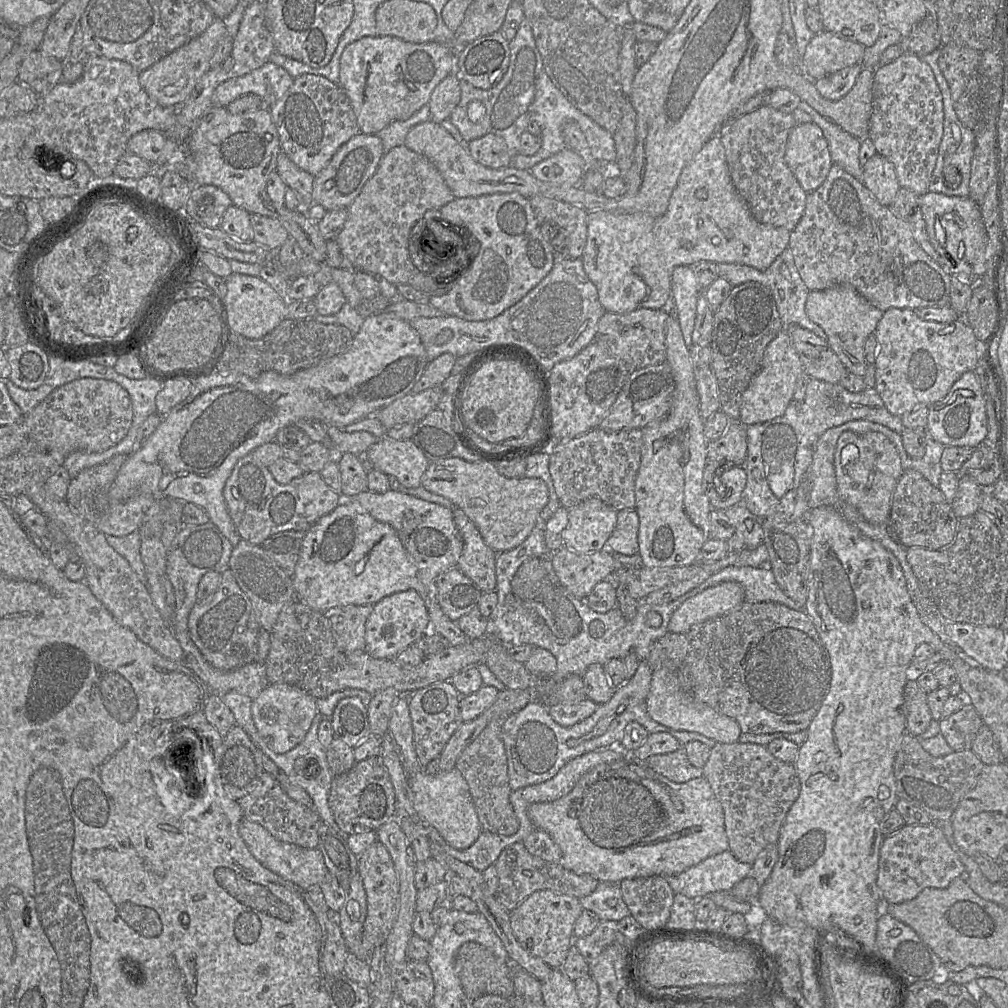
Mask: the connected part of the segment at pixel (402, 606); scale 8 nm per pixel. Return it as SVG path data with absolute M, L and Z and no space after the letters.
M410 589L391 594L374 604L365 630L365 651L377 659L394 659L430 630L430 619L424 601L415 590Z

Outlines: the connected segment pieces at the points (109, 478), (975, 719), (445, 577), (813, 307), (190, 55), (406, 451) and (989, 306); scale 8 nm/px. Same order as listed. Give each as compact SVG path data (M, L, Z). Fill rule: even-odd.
M118 454L105 463L83 469L70 480L68 485L65 500L71 509L105 535L121 537L138 530L144 514L156 500L153 495L139 495L125 502L111 503L109 498L110 487L127 458L128 455Z
M964 698L964 705L960 710L948 718L940 719L940 733L953 751L970 750L973 740L983 725L970 700Z
M458 568L437 576L437 602L443 613L454 622L478 607L483 592Z
M849 284L809 291L805 310L809 319L824 330L828 344L846 369L856 376L864 377L867 369L864 345L868 336L875 332L883 311L873 306Z
M215 17L211 25L185 45L175 49L150 68L142 71L139 82L149 97L163 107L180 107L193 92L198 81L210 68L210 59L218 43L227 36L223 19Z
M378 439L366 451L373 469L392 476L406 488L417 488L430 462L409 440Z
M975 283L964 320L973 329L980 344L991 332L997 312L997 302L991 285Z

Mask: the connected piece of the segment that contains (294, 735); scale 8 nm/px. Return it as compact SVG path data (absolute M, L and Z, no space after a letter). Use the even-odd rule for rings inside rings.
M286 683L269 684L251 704L252 718L259 735L278 754L288 752L304 739L317 712L313 696Z

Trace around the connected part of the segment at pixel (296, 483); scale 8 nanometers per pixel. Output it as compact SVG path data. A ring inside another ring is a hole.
M253 452L236 463L225 483L223 496L241 539L253 545L261 545L268 537L279 532L306 532L319 518L332 512L342 501L340 493L333 491L319 472L307 472L286 485L279 484L269 468L253 456Z

